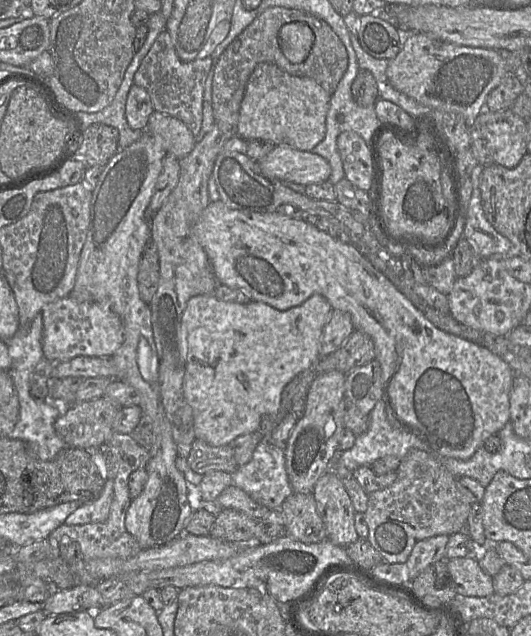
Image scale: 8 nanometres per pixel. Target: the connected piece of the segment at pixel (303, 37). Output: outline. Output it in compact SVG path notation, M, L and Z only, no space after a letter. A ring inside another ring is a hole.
M291 22L281 27L278 43L283 55L294 64L302 63L308 57L315 35L304 22Z

